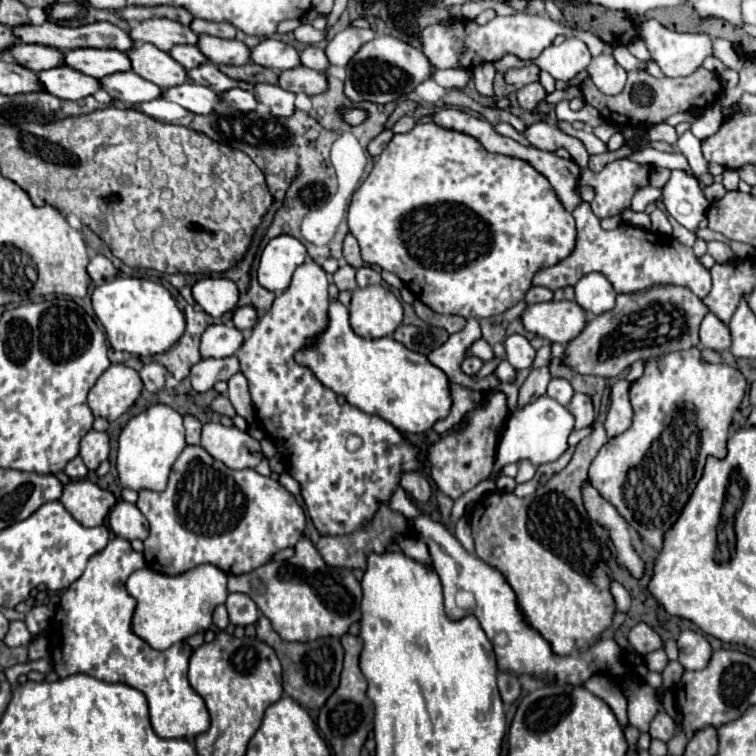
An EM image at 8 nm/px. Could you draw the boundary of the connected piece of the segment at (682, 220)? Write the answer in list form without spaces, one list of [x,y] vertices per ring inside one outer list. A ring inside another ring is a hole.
[[[674,169],[662,189],[662,203],[682,227],[696,231],[698,223],[706,217],[708,201],[700,189],[698,179],[684,169]]]

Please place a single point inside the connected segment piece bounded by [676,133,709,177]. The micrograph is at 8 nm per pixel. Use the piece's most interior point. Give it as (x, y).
(688, 145)

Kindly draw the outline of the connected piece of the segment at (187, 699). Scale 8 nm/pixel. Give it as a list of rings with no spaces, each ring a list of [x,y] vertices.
[[[114,537],[108,545],[90,557],[86,571],[80,579],[76,579],[60,597],[60,607],[54,617],[54,627],[50,631],[50,651],[54,659],[54,669],[60,677],[70,677],[76,673],[86,673],[90,677],[108,681],[108,683],[126,683],[138,691],[142,691],[148,699],[150,707],[150,723],[156,735],[160,737],[180,737],[186,741],[194,741],[196,735],[204,733],[210,727],[210,715],[202,701],[202,697],[190,687],[186,671],[190,659],[190,647],[184,643],[176,643],[164,653],[146,645],[140,637],[130,631],[130,617],[134,613],[134,597],[126,591],[126,577],[146,567],[144,555],[134,551],[130,541],[122,537]]]

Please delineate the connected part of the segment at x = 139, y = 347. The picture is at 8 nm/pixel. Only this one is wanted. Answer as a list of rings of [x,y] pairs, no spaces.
[[[116,277],[116,279],[106,281],[104,285],[96,287],[92,293],[92,307],[94,307],[96,317],[104,325],[110,345],[116,351],[126,351],[126,353],[132,353],[138,357],[152,357],[152,355],[164,353],[178,341],[178,337],[184,333],[184,327],[186,327],[184,313],[176,307],[176,301],[170,295],[170,291],[154,281],[140,279],[140,277]]]

